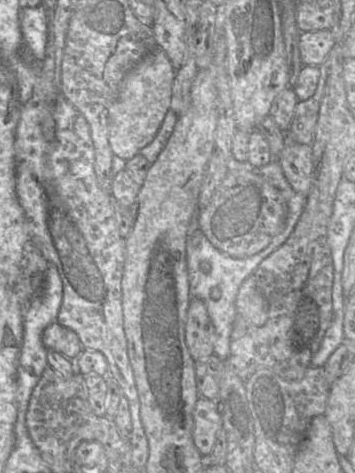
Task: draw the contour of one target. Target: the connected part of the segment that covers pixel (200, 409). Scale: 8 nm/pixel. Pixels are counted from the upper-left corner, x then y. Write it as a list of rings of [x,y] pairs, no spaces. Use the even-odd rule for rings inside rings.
[[[200,396],[195,404],[193,440],[196,448],[207,456],[211,453],[217,435],[223,429],[222,419],[216,404]]]

